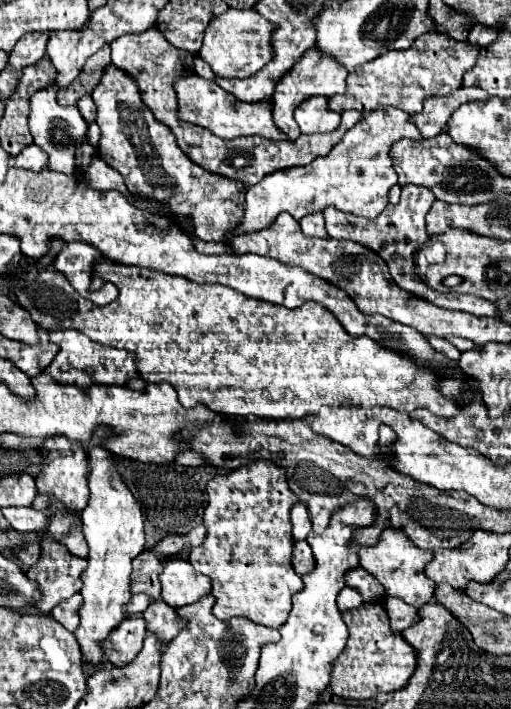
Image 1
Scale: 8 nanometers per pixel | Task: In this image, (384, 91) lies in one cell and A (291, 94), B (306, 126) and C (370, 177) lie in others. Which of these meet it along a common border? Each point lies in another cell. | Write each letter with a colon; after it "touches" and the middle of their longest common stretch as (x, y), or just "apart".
A: touches (345, 88)
B: touches (331, 109)
C: touches (386, 107)

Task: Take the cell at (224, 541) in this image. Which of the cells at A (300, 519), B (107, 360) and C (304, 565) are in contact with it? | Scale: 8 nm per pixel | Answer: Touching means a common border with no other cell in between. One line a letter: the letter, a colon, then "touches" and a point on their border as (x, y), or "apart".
A: touches (291, 522)
B: apart
C: touches (291, 561)

